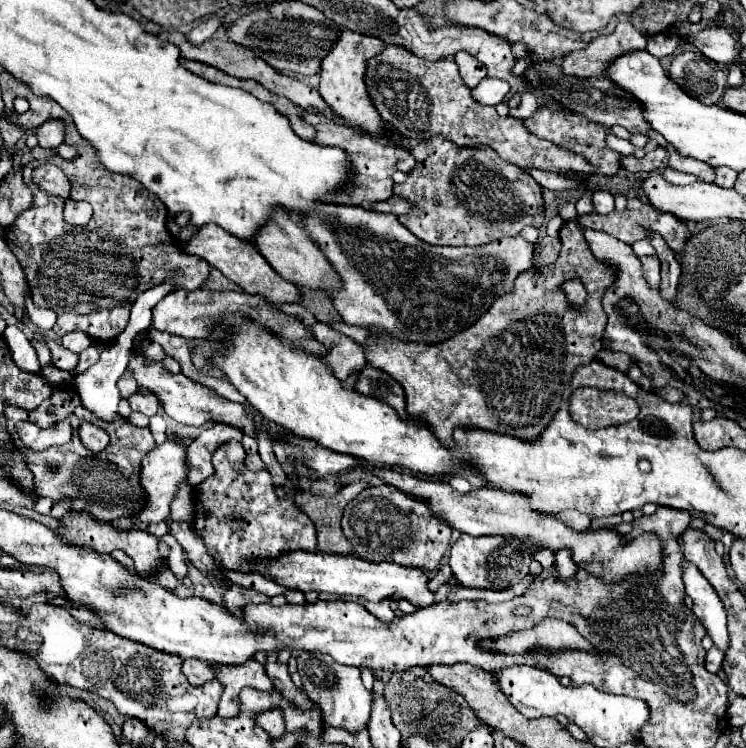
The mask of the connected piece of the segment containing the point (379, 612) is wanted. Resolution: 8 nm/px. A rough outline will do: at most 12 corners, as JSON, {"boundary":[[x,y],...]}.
{"boundary":[[388,600],[364,602],[364,608],[380,620],[394,620]]}

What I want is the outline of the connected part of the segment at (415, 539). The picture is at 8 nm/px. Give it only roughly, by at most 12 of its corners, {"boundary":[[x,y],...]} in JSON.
{"boundary":[[386,484],[344,508],[360,558],[440,568],[452,536],[424,502]]}

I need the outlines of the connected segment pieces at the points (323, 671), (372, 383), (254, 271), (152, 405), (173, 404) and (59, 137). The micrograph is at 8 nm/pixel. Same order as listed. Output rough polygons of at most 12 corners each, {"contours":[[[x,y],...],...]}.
{"contours":[[[300,652],[302,688],[326,724],[366,728],[360,668]],[[372,366],[358,374],[356,390],[390,404],[402,418],[402,386]],[[204,224],[182,244],[248,294],[296,302],[298,288],[250,242]],[[152,394],[128,396],[132,412],[148,418],[158,414],[158,400]],[[132,352],[128,368],[150,388],[172,420],[222,422],[258,436],[256,414],[214,390],[144,366]],[[48,120],[36,128],[38,146],[64,142],[64,124]]]}

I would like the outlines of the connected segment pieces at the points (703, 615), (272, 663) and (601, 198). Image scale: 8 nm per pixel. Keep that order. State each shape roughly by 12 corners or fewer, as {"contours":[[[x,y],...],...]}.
{"contours":[[[684,560],[682,580],[694,614],[720,650],[728,648],[726,610],[702,576]],[[276,652],[266,654],[266,674],[288,702],[300,710],[312,708],[292,684],[288,666]],[[594,190],[594,210],[610,214],[614,196],[608,190]]]}

